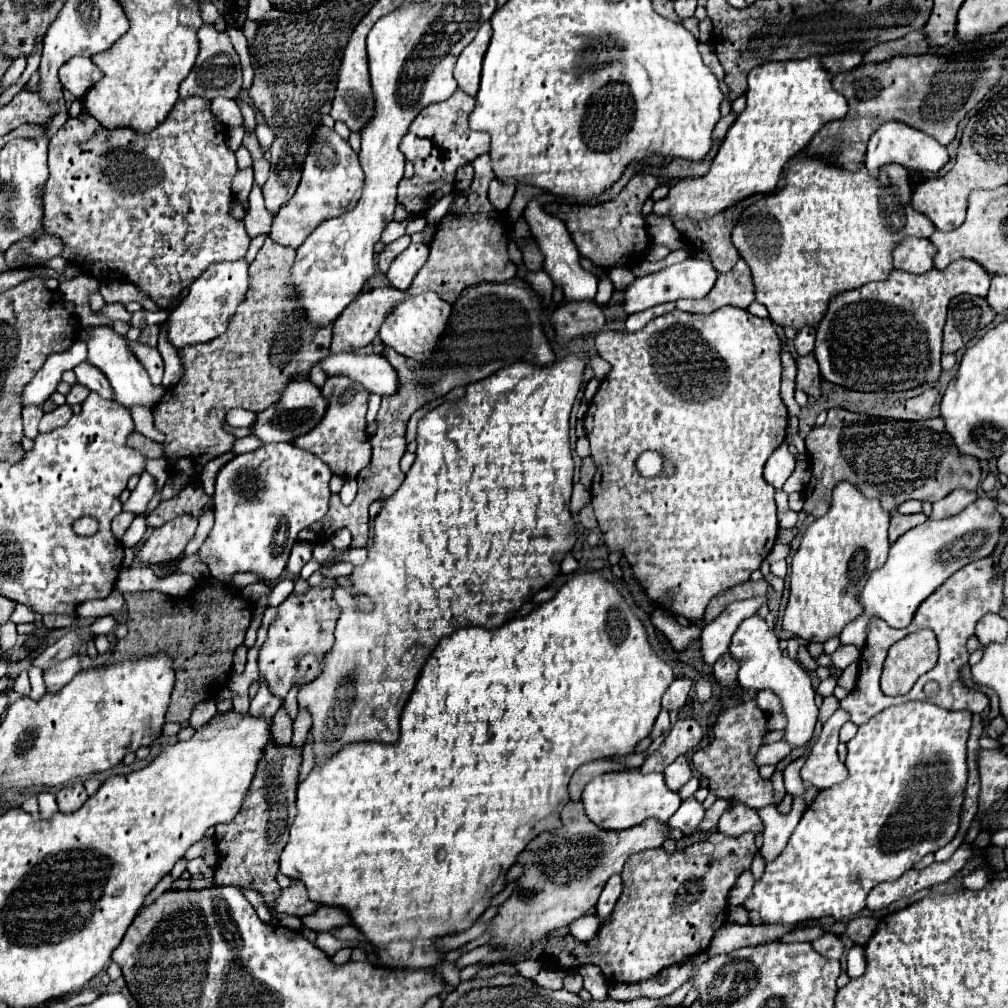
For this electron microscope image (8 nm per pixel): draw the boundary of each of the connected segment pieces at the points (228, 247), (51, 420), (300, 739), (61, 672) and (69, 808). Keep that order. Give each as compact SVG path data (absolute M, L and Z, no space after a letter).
M190 97L186 101L178 101L170 111L168 119L150 133L136 133L132 129L108 131L108 129L102 129L86 113L82 113L76 119L68 119L66 125L50 139L50 153L48 153L50 179L44 189L44 231L64 241L62 257L72 265L78 265L86 275L96 277L100 283L108 283L108 281L134 283L158 305L158 309L170 309L178 299L178 295L182 293L182 289L188 289L210 265L220 261L238 261L246 255L250 245L250 237L246 233L244 221L238 221L230 215L230 209L234 207L234 195L232 195L230 183L238 167L236 167L234 153L226 145L226 135L228 135L228 127L222 125L214 115L210 117L210 101L202 97Z
M62 405L62 407L56 407L50 413L44 413L44 417L40 421L40 433L48 433L48 431L54 431L54 429L66 425L70 417L72 417L70 405Z
M300 711L298 717L296 717L296 721L294 721L294 735L292 735L292 743L294 743L294 747L300 747L300 749L304 747L310 727L312 727L310 713L308 713L308 711Z
M68 657L64 661L60 661L58 665L54 665L48 673L44 673L44 683L46 683L46 689L48 693L56 695L66 683L72 681L72 677L80 671L80 657Z
M70 783L56 793L56 801L58 801L58 807L62 813L74 813L76 809L80 809L86 803L86 799L88 799L88 795L86 795L86 789L82 783Z

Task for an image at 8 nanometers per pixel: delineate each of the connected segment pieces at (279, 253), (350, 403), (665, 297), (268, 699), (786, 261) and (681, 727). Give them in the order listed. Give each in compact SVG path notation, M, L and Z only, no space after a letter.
M268 237L250 265L246 297L230 319L226 333L210 343L180 351L186 373L176 387L166 389L154 407L154 427L166 435L162 441L164 457L172 473L186 477L186 487L174 499L164 499L146 517L148 527L162 527L184 513L200 517L206 507L212 509L214 501L202 489L200 471L210 459L228 453L236 441L232 433L224 431L226 413L232 407L264 411L280 399L294 375L304 375L314 363L328 357L332 327L312 329L298 309L298 301L286 295L294 257L294 249L278 247Z
M334 375L326 379L322 393L330 401L330 407L322 423L318 425L318 429L314 427L314 431L298 437L294 445L326 461L334 475L344 477L344 479L356 477L366 467L366 463L370 463L370 441L366 435L366 409L368 409L370 391L362 383L350 381L344 375L338 375L338 377Z
M688 257L676 265L670 265L666 269L652 273L652 275L640 277L632 285L628 285L624 291L624 311L628 315L632 315L632 313L638 313L638 311L644 311L644 309L656 307L660 303L668 303L668 301L702 299L710 293L716 279L718 279L718 271L712 267L710 261L698 259L698 257Z
M260 677L258 683L260 683L260 689L258 689L258 695L256 695L256 697L252 699L252 703L250 703L250 713L252 713L252 715L262 715L262 717L270 719L270 717L280 709L282 699L270 693L270 689L268 689L268 685L266 685L266 679Z
M796 155L788 171L786 187L748 207L732 231L734 247L752 271L756 301L766 305L774 323L800 331L802 327L816 327L816 323L822 321L834 295L858 289L872 281L888 279L894 269L894 247L906 237L928 239L936 229L928 217L910 207L910 197L912 189L908 183L908 171L900 165L886 165L878 179L870 179L866 167L848 173L820 159Z
M678 719L666 735L666 741L646 759L642 765L642 773L656 773L664 771L676 757L688 755L694 751L704 737L702 727L694 719Z

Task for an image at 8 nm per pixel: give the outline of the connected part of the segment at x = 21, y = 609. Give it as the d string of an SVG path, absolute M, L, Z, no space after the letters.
M16 603L14 613L10 615L10 619L12 619L14 623L32 623L32 621L34 621L34 611L32 611L30 607L22 605L22 603Z

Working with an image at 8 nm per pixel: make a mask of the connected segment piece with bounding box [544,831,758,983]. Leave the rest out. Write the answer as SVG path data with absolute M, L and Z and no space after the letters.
M716 831L706 841L694 843L682 851L676 851L674 855L668 855L662 847L634 853L622 871L622 895L618 897L610 917L600 925L596 935L588 943L578 943L572 933L552 935L546 941L544 959L552 961L568 973L578 971L582 965L596 965L610 983L638 983L642 979L658 975L670 965L688 961L696 953L706 951L714 931L726 923L728 891L734 887L740 873L750 869L756 851L754 833L728 837Z

